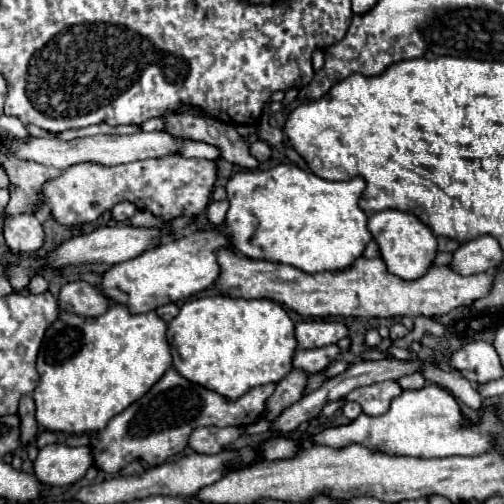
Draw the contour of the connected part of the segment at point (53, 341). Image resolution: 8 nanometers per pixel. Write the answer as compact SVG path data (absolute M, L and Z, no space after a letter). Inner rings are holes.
M112 303L100 317L82 317L62 311L48 327L38 351L36 369L40 373L40 383L34 391L36 421L48 431L60 431L66 435L102 431L114 415L138 401L170 369L172 353L166 341L166 329L168 325L154 311L134 315L122 303Z

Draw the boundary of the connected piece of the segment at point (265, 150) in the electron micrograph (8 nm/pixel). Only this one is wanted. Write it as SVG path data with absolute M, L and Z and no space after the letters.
M254 141L250 145L250 155L256 157L260 163L264 163L270 159L270 145L266 141Z

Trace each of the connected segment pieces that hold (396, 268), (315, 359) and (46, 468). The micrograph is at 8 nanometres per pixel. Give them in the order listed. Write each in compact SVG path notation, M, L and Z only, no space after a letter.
M386 209L386 211L374 213L370 217L368 227L370 227L370 233L374 235L374 239L378 241L380 251L382 251L382 259L392 275L406 279L406 281L414 281L414 279L420 279L430 269L430 265L438 253L436 235L414 213Z
M328 345L320 349L304 349L296 353L294 367L302 367L308 375L312 375L318 371L324 371L338 357L338 353L340 353L338 345Z
M64 443L46 445L34 461L34 475L46 485L72 485L80 481L92 465L88 447L68 447Z

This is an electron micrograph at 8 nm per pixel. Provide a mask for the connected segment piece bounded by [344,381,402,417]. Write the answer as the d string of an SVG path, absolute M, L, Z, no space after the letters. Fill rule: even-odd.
M382 381L382 383L372 383L350 391L344 397L344 401L356 401L360 403L366 415L378 417L390 409L390 401L396 399L398 395L402 395L402 387L398 385L398 381Z

